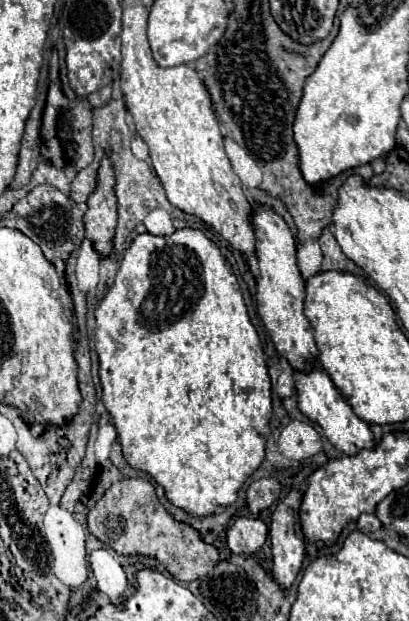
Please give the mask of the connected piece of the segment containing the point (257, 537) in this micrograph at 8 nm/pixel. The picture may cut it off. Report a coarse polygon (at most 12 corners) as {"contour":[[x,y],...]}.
{"contour":[[240,517],[226,531],[236,555],[252,555],[264,545],[262,519]]}

